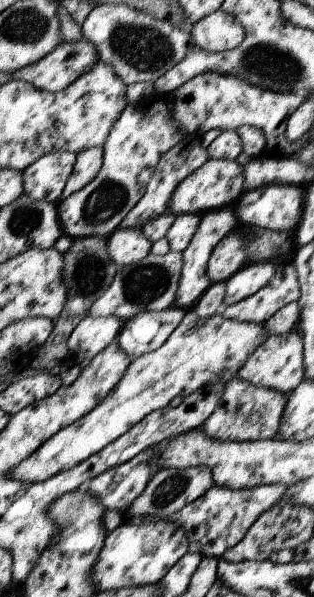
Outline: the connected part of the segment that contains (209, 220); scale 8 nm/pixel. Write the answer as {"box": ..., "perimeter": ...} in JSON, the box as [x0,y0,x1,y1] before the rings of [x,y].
{"box":[174,205,240,310],"perimeter":[[[233,205],[211,210],[201,214],[201,221],[193,239],[183,252],[183,269],[179,280],[174,306],[192,310],[202,293],[211,285],[207,275],[207,264],[212,256],[214,247],[230,232],[240,226],[239,218],[234,212]]]}

